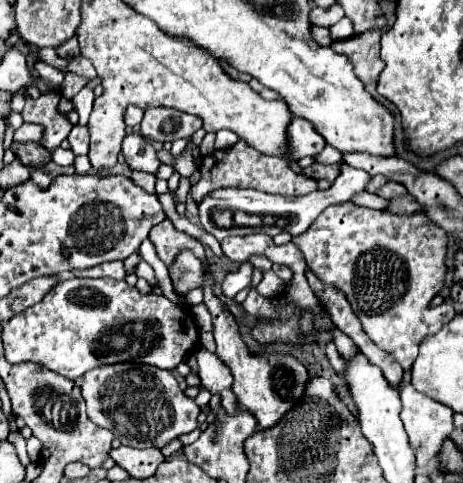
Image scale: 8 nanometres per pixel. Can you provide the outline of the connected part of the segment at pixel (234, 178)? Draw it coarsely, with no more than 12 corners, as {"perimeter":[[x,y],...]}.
{"perimeter":[[236,145],[204,157],[196,203],[218,187],[304,195],[316,181]]}

